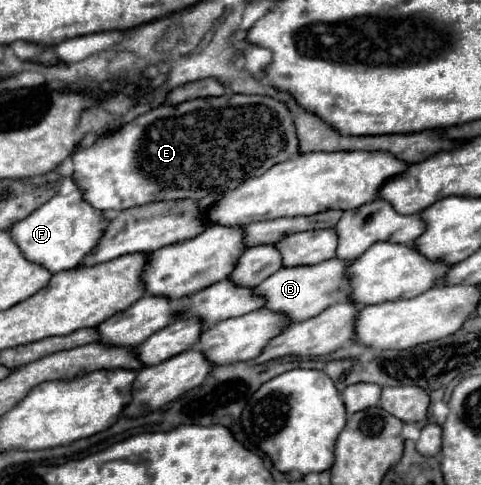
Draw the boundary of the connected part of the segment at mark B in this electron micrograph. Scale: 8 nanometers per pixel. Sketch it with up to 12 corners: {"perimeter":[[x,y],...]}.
{"perimeter":[[348,260],[280,268],[256,286],[292,322],[346,300]]}

